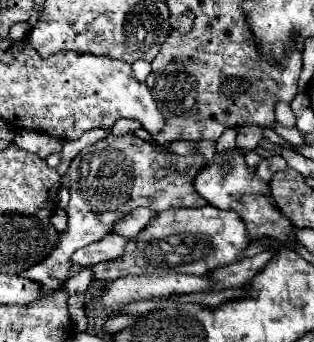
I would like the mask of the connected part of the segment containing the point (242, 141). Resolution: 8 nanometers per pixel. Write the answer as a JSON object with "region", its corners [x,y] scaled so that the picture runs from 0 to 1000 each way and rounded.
{"region":[[[777,368],[758,374],[758,404],[752,404],[752,433],[771,439],[809,439],[834,404],[834,374],[828,368]]]}

